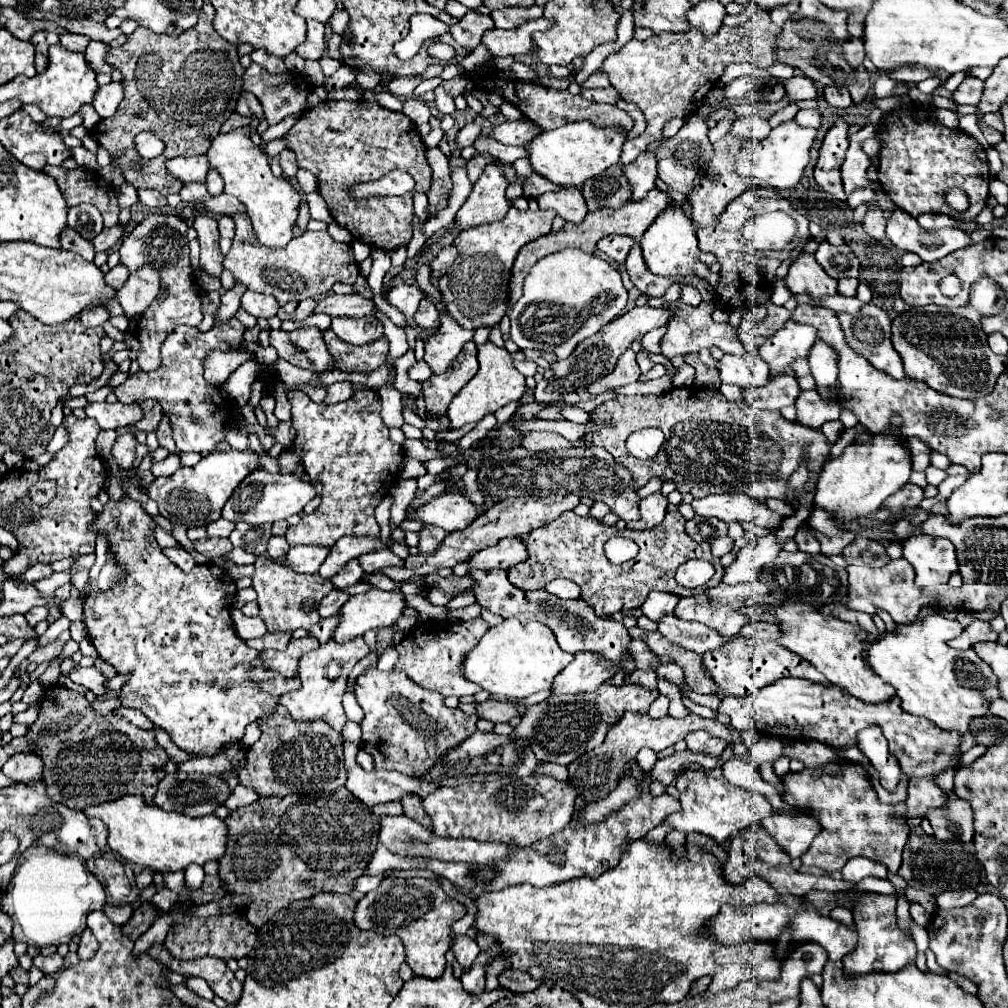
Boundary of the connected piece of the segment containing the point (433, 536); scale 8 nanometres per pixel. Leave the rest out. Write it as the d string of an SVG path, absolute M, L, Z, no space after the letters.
M425 526L421 532L419 532L419 552L435 552L435 548L441 544L441 540L447 536L445 530L437 528L437 526Z

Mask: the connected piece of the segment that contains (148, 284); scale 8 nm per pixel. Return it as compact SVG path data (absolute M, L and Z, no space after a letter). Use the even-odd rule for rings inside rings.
M143 266L137 274L129 276L125 286L117 292L117 300L125 316L133 318L147 310L147 306L155 300L159 290L161 290L159 274L153 268Z

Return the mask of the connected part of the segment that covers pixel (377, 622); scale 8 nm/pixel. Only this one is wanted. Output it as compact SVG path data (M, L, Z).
M371 590L361 596L349 598L339 610L339 624L333 630L331 640L349 642L367 630L381 630L397 622L403 614L403 594Z

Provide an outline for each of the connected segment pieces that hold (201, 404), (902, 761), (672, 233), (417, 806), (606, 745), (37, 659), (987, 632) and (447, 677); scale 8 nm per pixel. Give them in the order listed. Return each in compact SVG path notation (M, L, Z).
M233 318L225 324L215 324L207 332L199 332L197 328L189 328L189 326L177 326L177 330L173 330L173 334L169 334L169 338L165 340L165 346L161 350L163 366L155 372L137 372L135 376L127 378L125 384L117 386L113 392L115 392L117 400L125 402L125 404L133 404L133 402L147 400L147 398L157 400L163 406L163 412L169 414L177 450L209 454L209 452L213 452L217 442L225 440L223 426L229 424L229 420L231 420L231 406L223 400L219 388L205 384L201 360L209 350L225 352L229 348L239 346L243 342L243 332L245 332L245 326L237 318Z
M781 678L765 686L757 694L743 696L743 698L723 698L719 712L727 714L731 718L731 728L739 732L757 730L763 734L767 732L767 726L769 726L771 736L817 740L833 748L857 746L857 734L865 726L877 724L881 726L891 752L897 756L899 766L907 776L911 778L933 776L945 768L959 766L959 756L955 756L955 752L961 736L939 730L927 718L913 716L901 710L901 702L897 702L897 696L879 704L867 704L851 696L841 686L823 686L803 678Z
M673 202L673 206L665 208L655 222L647 228L647 232L641 238L641 248L643 248L643 258L647 268L657 274L657 276L687 276L687 274L699 274L714 289L717 287L717 274L711 274L705 264L699 262L699 246L697 246L697 236L691 226L691 220L687 218L685 210L681 204Z
M405 794L405 796L401 796L401 806L403 806L403 814L405 814L407 818L423 824L425 828L431 826L429 818L427 818L425 812L421 810L421 796L417 796L417 794Z
M627 712L627 714L621 716L619 722L615 722L609 728L609 732L607 732L607 736L605 736L605 740L603 740L601 746L593 748L593 750L589 750L585 754L581 754L581 758L577 758L575 762L571 762L567 766L567 770L569 770L569 780L567 782L573 784L575 790L577 790L577 796L583 796L587 802L595 802L597 798L605 798L605 796L609 796L617 788L617 784L621 780L621 770L625 768L625 764L631 762L635 758L635 754L643 746L649 746L655 752L659 752L663 748L675 746L677 742L685 740L685 736L691 734L691 732L695 732L695 730L705 730L711 736L717 736L721 740L735 740L735 744L739 742L737 732L733 732L731 728L719 724L717 720L701 718L697 714L689 714L687 718L681 718L681 720L671 718L671 716L653 720L647 714L629 714Z
M67 630L67 632L63 632L55 642L51 642L51 644L47 644L47 646L43 646L43 648L37 648L37 650L29 656L29 660L35 662L35 664L53 660L60 655L63 644L65 644L69 638L71 638L71 636L69 636L69 630Z
M975 620L969 628L965 628L965 632L953 640L949 640L949 646L955 649L966 650L973 647L977 642L995 642L997 634L991 632L989 622L983 620Z
M483 618L471 620L471 622L421 622L417 624L407 636L395 644L395 650L399 652L399 660L395 668L405 670L407 676L419 684L425 690L437 690L443 698L447 696L467 696L477 694L481 688L475 682L469 682L461 674L461 658L477 646L477 642L483 638L483 634L489 630L489 626L483 622Z

